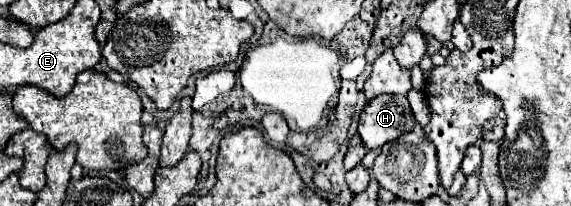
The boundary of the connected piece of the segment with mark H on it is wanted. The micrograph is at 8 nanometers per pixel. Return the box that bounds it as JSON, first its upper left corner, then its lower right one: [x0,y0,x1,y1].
[358,96,416,150]

